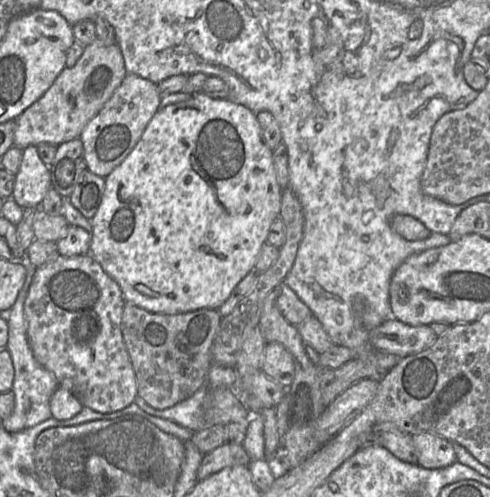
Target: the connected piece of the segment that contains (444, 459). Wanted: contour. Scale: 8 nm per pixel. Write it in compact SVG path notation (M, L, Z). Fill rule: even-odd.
M430 433L412 435L418 465L427 469L445 468L457 462L452 442Z

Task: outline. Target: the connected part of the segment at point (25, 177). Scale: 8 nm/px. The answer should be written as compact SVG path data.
M28 146L23 149L11 198L22 208L41 208L41 203L51 187L50 168L41 160L37 147Z

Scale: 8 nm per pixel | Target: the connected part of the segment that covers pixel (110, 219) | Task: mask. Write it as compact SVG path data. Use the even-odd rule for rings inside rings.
M202 92L191 95L190 99L184 102L167 105L156 112L133 150L105 177L102 201L97 213L91 219L93 230L90 255L119 284L126 303L153 313L175 315L202 308L219 309L236 285L249 272L255 271L269 229L281 210L282 188L274 168L273 150L270 150L263 141L256 113L230 99L213 98Z

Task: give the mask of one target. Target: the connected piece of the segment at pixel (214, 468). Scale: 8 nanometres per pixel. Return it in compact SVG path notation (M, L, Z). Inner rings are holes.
M225 442L221 446L204 454L197 471L197 478L198 481L201 481L223 468L235 465L248 466L250 462L251 458L241 444Z

